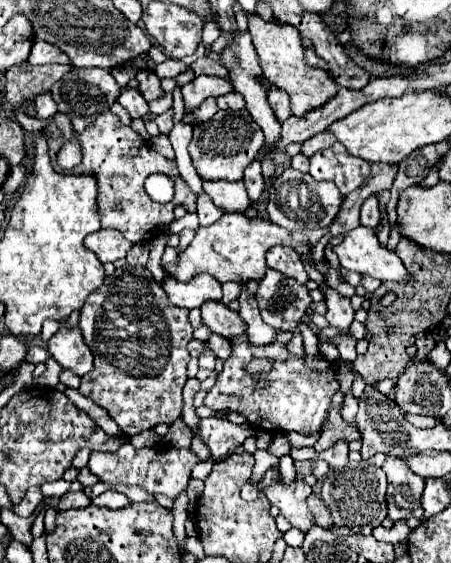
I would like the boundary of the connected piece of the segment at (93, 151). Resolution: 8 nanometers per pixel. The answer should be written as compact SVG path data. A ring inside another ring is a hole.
M58 112L54 116L54 122L44 130L44 134L48 138L50 158L52 158L52 166L56 166L56 172L64 172L56 162L58 150L66 142L70 142L72 138L80 140L80 144L82 144L82 162L76 168L66 170L66 174L94 174L96 176L96 180L98 180L100 226L102 228L120 230L122 236L126 240L130 240L132 244L146 242L156 232L166 230L170 226L170 222L174 220L174 208L176 206L184 206L188 212L196 210L196 194L182 180L182 176L180 176L178 168L176 168L176 162L168 160L162 154L158 154L156 150L152 150L148 146L148 142L140 134L136 134L128 126L122 126L116 114L112 114L112 112L100 114L80 136L76 136L74 130L72 130L70 118L66 114ZM154 172L162 172L162 174L170 176L174 180L176 196L174 196L172 202L158 204L146 194L144 180Z

